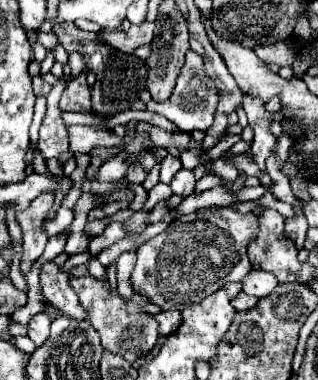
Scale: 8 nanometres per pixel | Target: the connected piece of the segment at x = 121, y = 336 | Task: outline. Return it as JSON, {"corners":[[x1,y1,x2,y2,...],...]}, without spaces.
{"corners":[[94,276,70,278,70,286,78,294,80,304,88,312,88,320,96,328,96,332,100,334,102,346,106,350,128,358,128,362,134,362,142,354,152,350,152,346,158,340,158,324,156,324,154,316,142,312,142,306,146,302,146,298,142,294,136,294,132,300,124,302,116,292,110,292,110,284,108,282,96,280]]}

